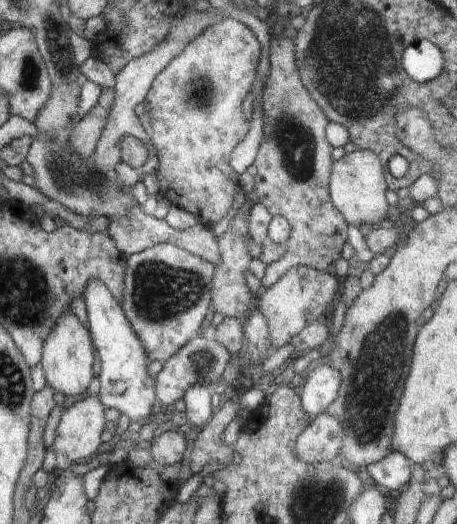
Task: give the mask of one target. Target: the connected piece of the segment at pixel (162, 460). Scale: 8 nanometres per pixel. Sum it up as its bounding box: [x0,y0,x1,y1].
[148,430,186,466]

